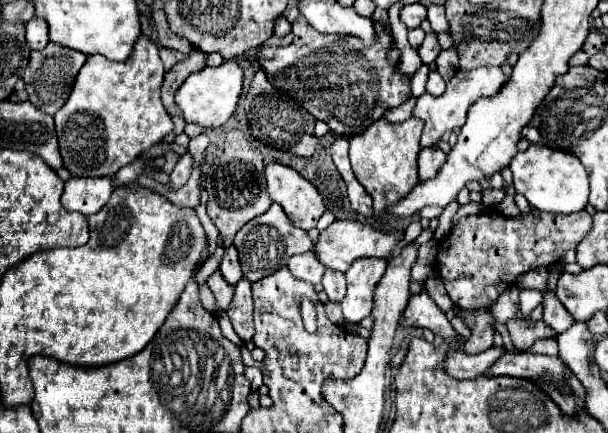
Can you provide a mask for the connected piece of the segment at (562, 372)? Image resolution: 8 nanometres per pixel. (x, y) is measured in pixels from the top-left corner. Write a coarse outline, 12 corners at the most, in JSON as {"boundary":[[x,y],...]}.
{"boundary":[[506,351],[484,375],[536,383],[568,417],[584,387],[558,357]]}

